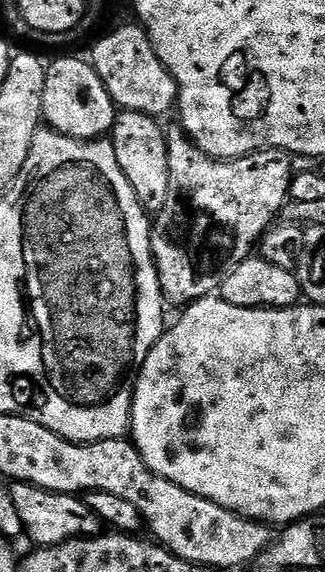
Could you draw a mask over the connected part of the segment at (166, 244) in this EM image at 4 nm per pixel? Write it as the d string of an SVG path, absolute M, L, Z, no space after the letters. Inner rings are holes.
M181 128L172 129L166 135L166 143L168 144L168 168L170 169L170 199L167 200L165 208L157 211L156 217L152 222L152 233L150 243L154 249L154 263L158 268L158 279L162 285L162 292L166 295L171 303L182 302L181 304L189 304L198 302L201 298L209 298L221 287L222 279L226 277L227 269L236 264L240 264L245 258L251 257L250 250L259 245L260 239L267 230L270 229L272 223L281 215L282 210L286 207L290 198L290 182L296 173L296 167L293 166L291 155L284 150L258 150L254 154L246 154L242 158L233 160L219 160L217 158L209 158L187 135L186 131Z

